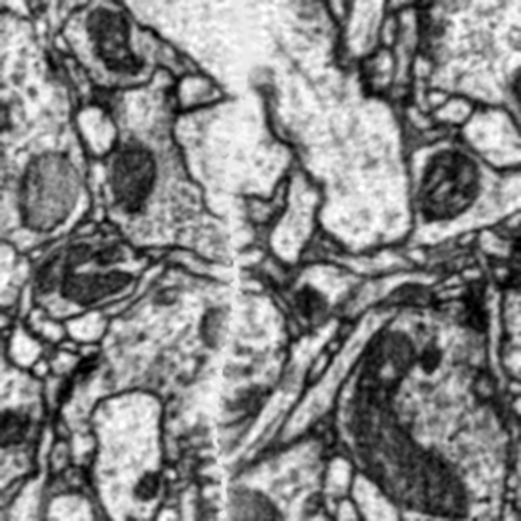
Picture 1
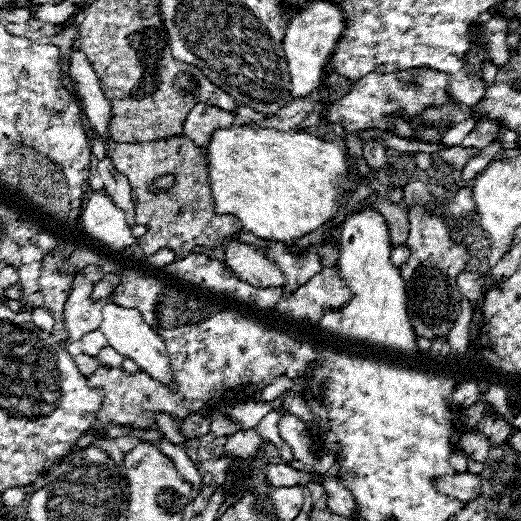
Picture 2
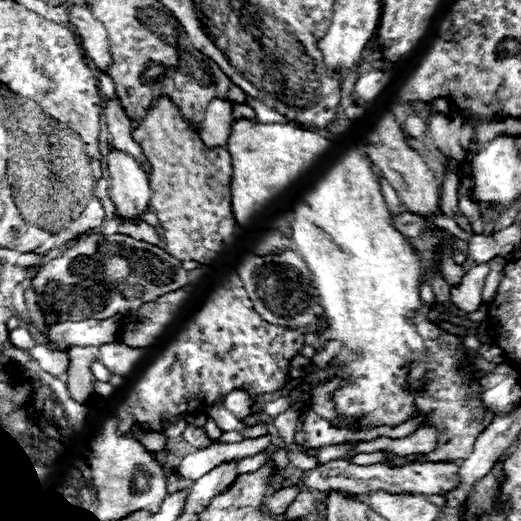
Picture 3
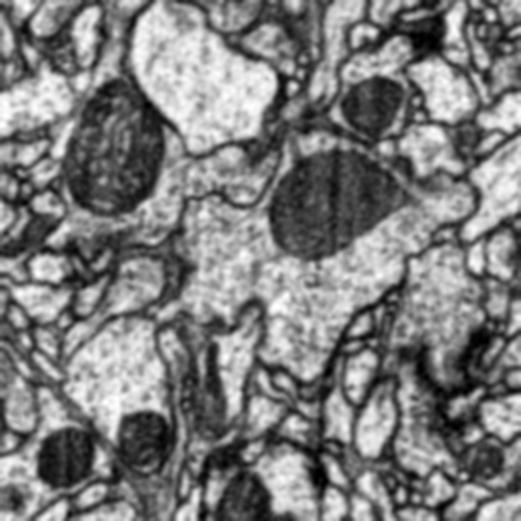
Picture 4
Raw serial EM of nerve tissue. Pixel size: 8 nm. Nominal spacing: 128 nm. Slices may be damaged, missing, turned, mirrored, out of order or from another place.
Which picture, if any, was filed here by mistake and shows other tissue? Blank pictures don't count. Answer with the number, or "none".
none

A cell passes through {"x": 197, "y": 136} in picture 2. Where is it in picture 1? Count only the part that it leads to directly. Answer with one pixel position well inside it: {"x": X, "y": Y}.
{"x": 193, "y": 90}

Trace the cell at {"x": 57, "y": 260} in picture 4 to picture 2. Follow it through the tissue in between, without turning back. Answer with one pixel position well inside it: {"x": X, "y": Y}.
{"x": 125, "y": 329}

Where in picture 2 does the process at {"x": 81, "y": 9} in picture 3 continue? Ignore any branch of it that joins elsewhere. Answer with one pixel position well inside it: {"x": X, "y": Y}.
{"x": 98, "y": 110}

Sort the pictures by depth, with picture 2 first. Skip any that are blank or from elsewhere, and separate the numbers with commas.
2, 3, 1, 4

